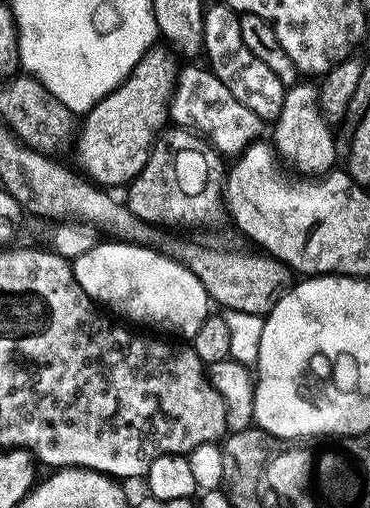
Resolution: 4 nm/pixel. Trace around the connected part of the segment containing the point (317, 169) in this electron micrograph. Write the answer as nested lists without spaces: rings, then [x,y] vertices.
[[[298,82],[286,87],[283,98],[283,110],[279,110],[279,118],[272,121],[273,140],[272,147],[276,155],[285,159],[286,169],[294,168],[297,174],[305,178],[320,178],[336,169],[337,151],[339,145],[330,123],[321,113],[317,105],[318,85],[313,82]]]

